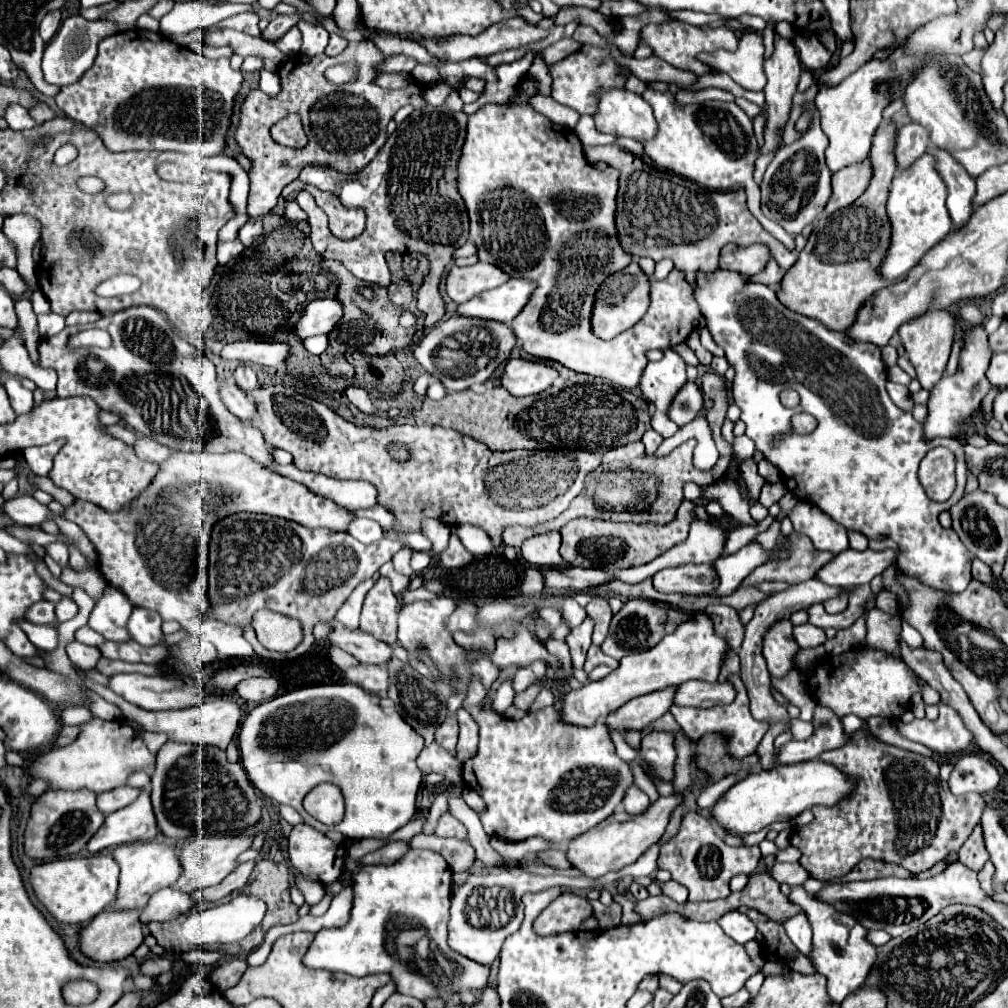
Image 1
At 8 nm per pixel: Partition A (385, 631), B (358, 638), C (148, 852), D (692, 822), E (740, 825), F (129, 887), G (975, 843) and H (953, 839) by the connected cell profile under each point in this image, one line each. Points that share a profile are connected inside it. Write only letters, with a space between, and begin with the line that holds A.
A
B
C F
D
E
G
H

